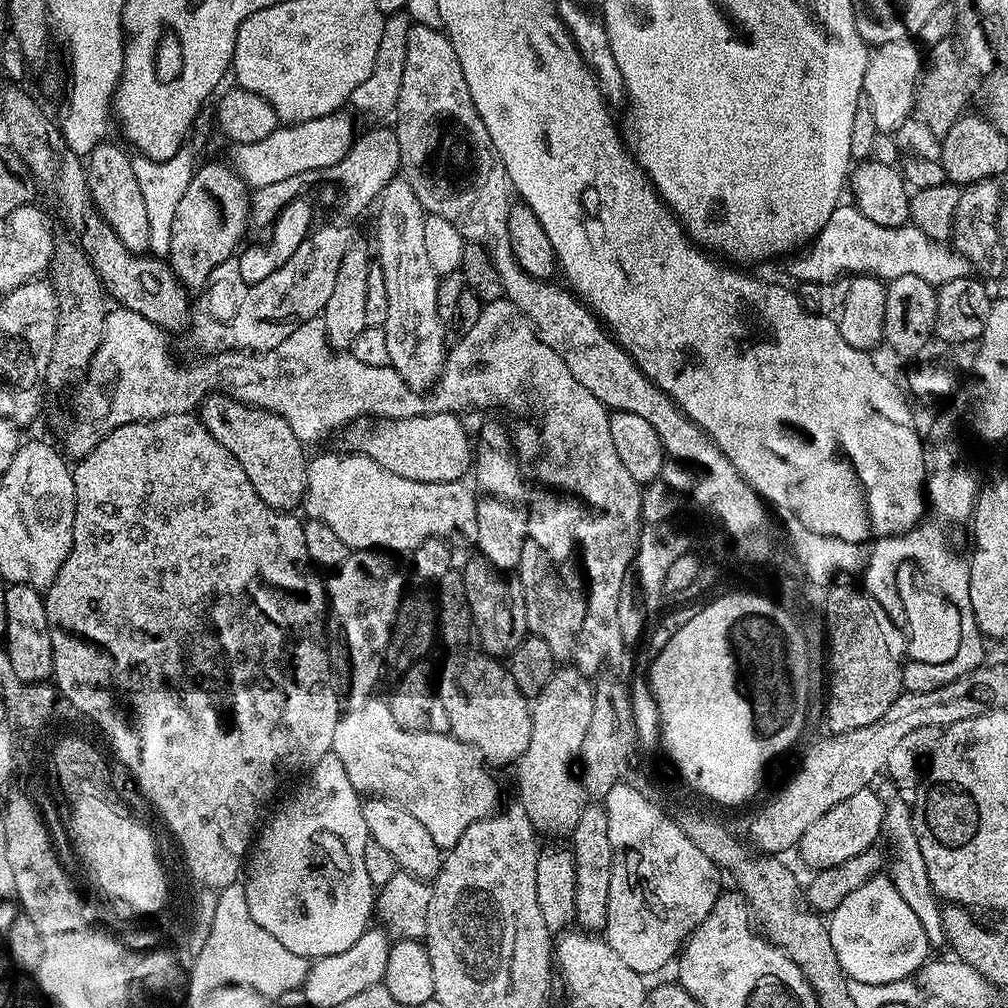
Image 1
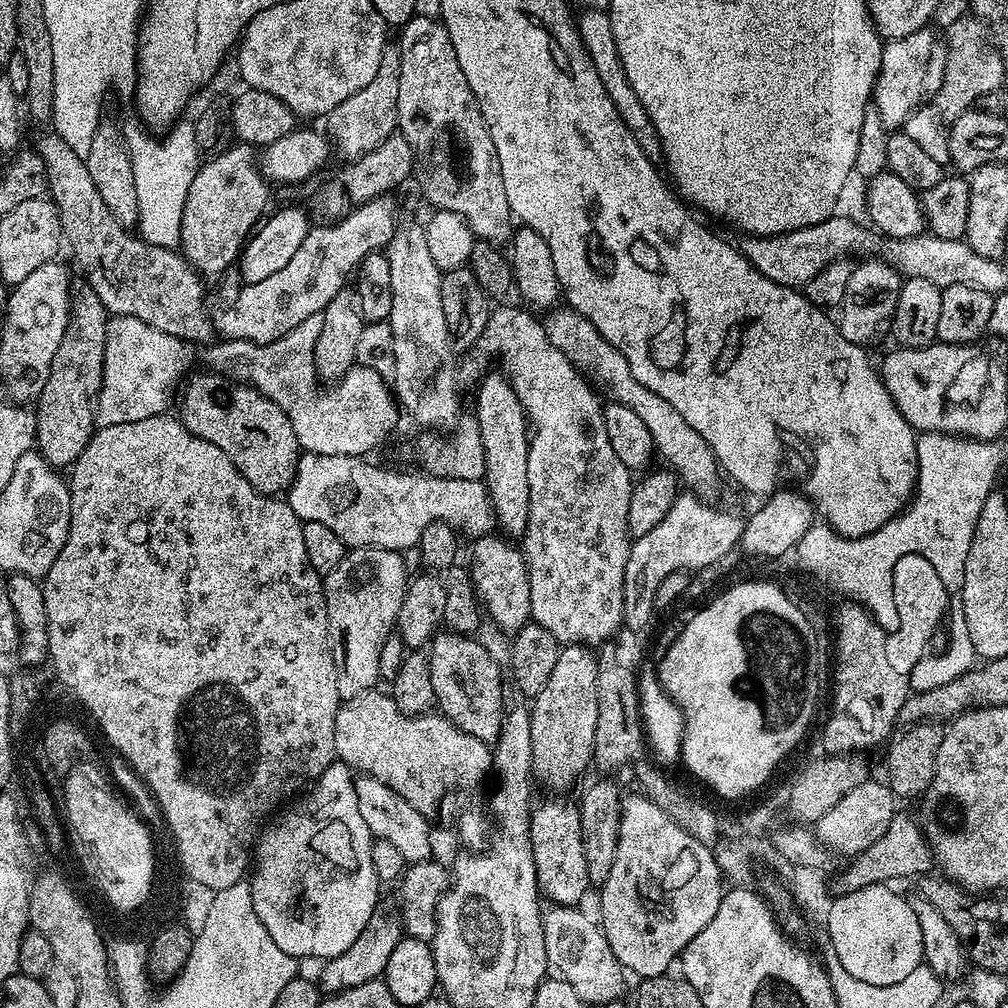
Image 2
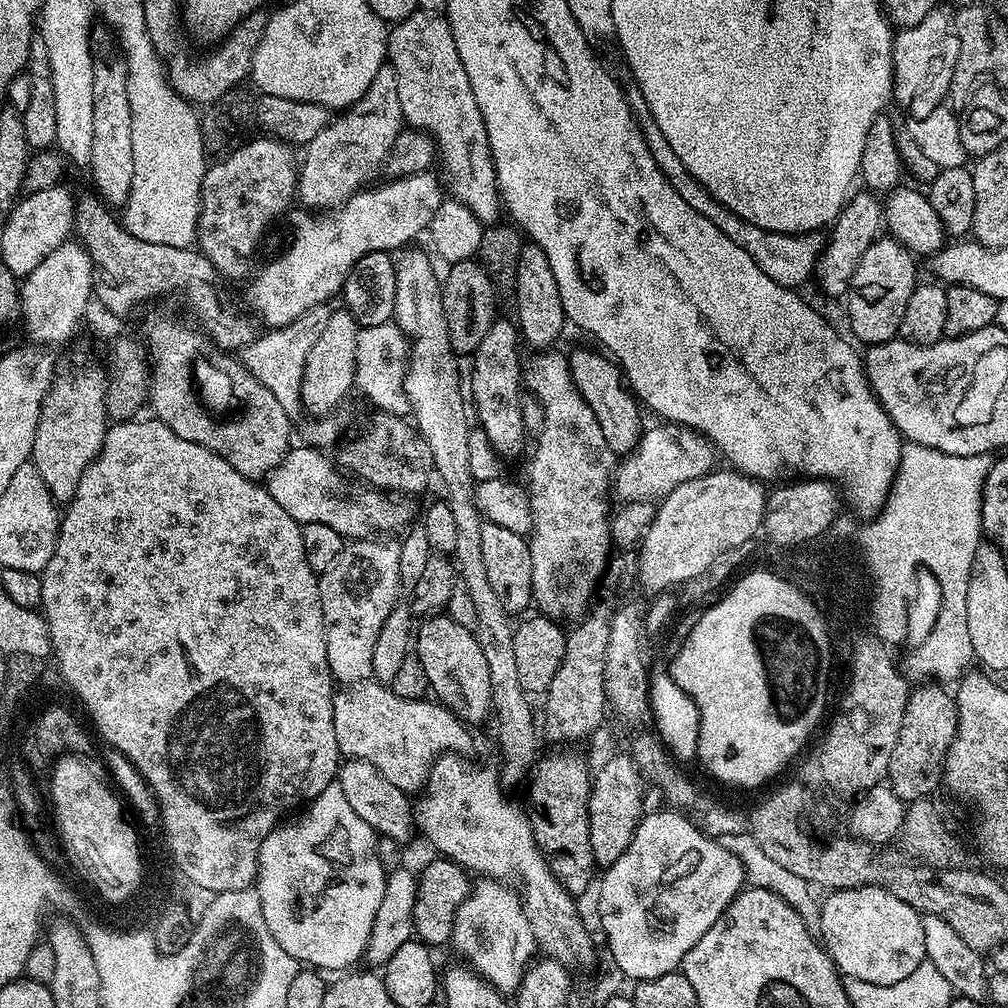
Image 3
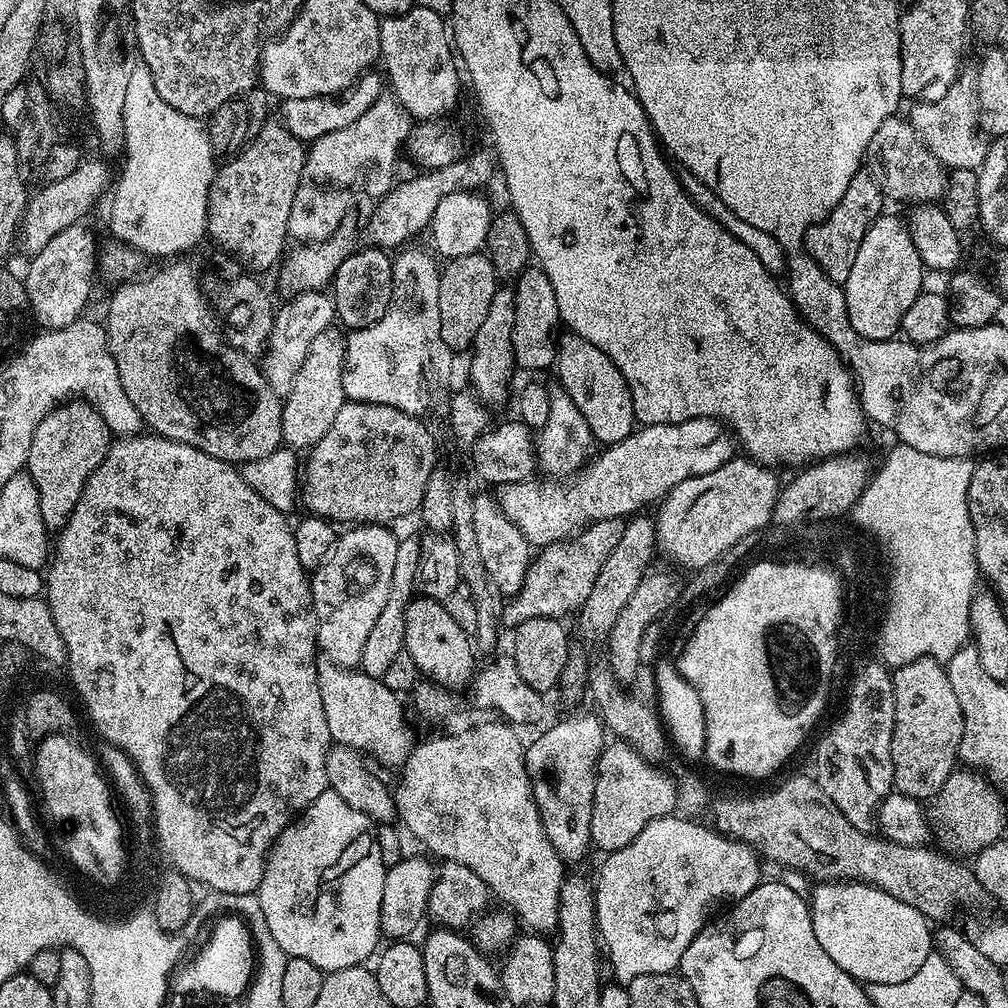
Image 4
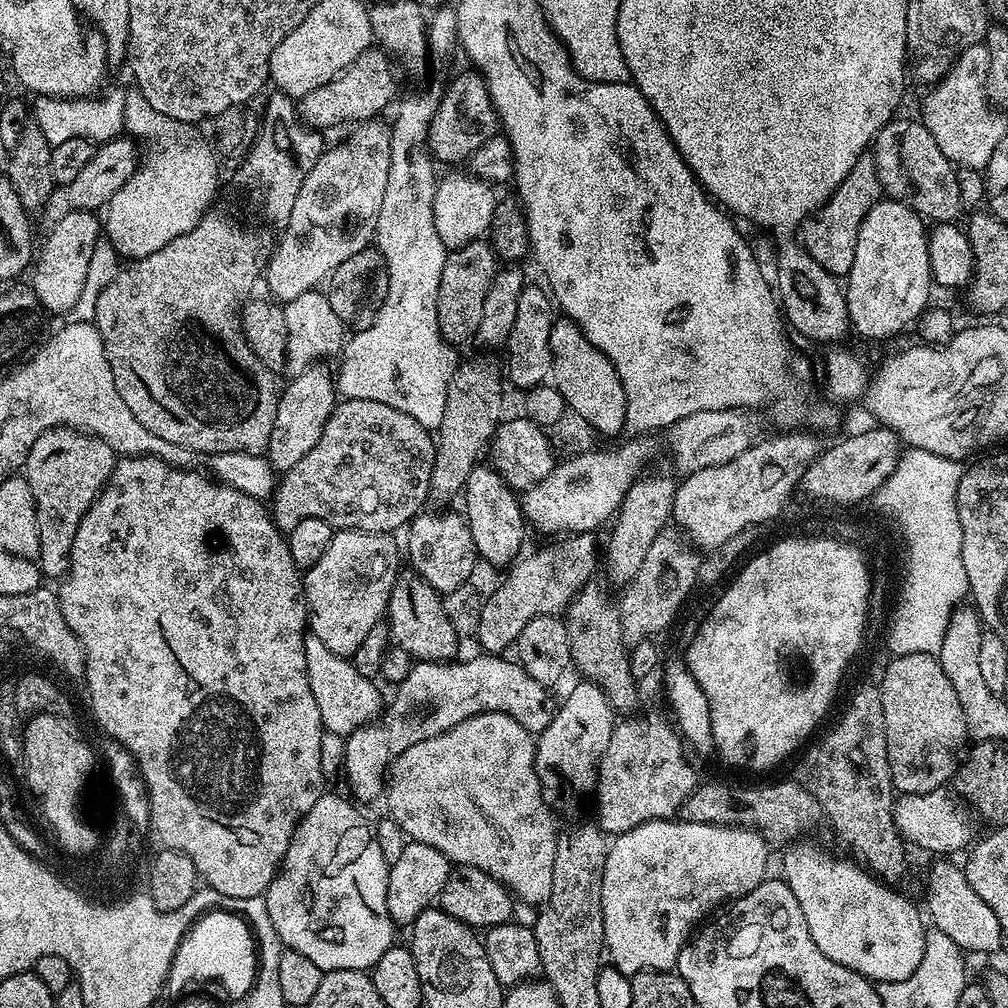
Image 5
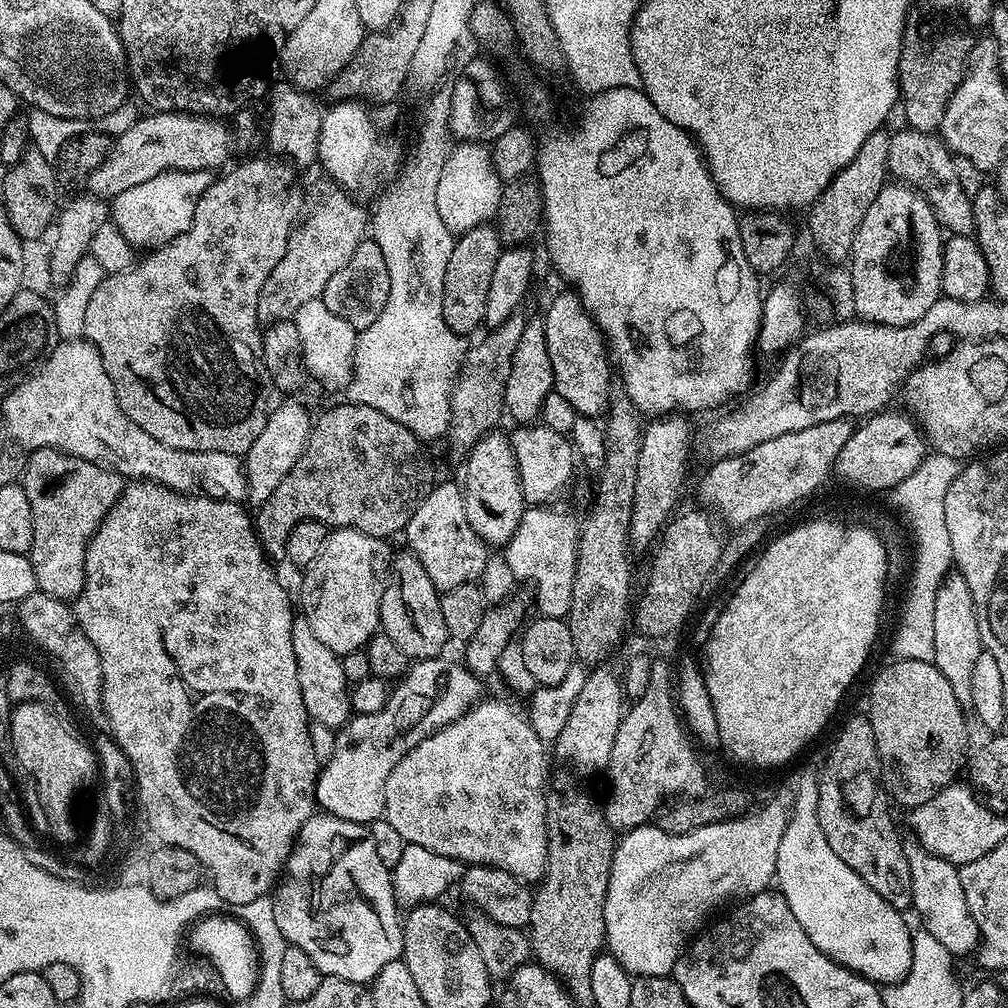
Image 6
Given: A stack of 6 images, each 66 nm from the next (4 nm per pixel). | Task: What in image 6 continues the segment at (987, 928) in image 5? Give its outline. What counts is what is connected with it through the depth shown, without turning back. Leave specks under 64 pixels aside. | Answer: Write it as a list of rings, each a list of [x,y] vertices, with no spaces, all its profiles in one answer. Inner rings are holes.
[[[917,850],[912,852],[910,863],[912,866],[912,903],[914,912],[920,915],[923,931],[934,934],[948,952],[959,954],[968,952],[980,943],[980,928],[976,919],[968,909],[966,894],[962,890],[960,869],[951,864],[946,858],[936,856],[933,852]]]

